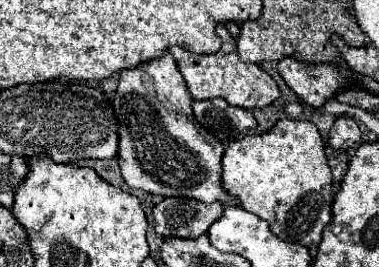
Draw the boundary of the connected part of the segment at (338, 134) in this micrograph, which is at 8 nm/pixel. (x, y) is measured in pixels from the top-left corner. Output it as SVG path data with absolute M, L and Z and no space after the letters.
M338 116L328 134L328 144L336 150L348 150L360 140L360 128L352 116Z

